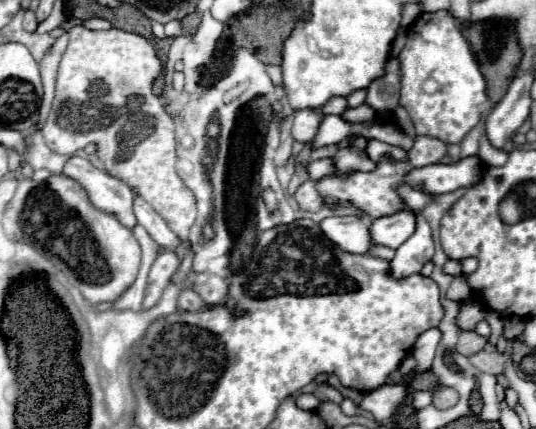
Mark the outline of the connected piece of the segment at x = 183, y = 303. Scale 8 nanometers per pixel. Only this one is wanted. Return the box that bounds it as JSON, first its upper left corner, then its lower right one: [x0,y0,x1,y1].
[177,289,205,311]

